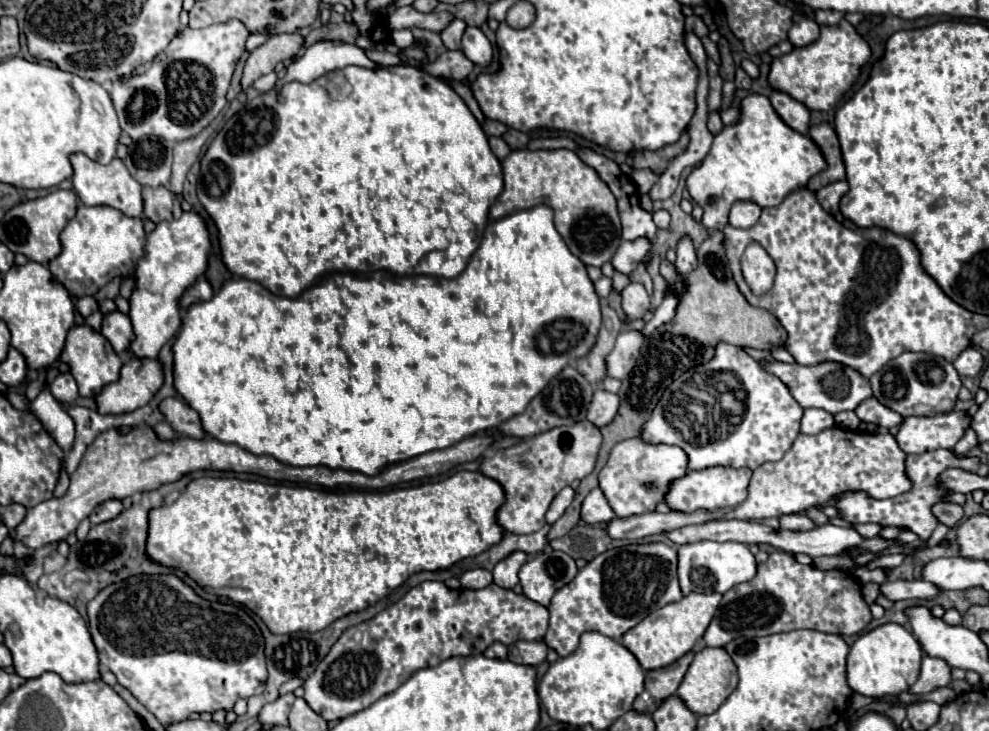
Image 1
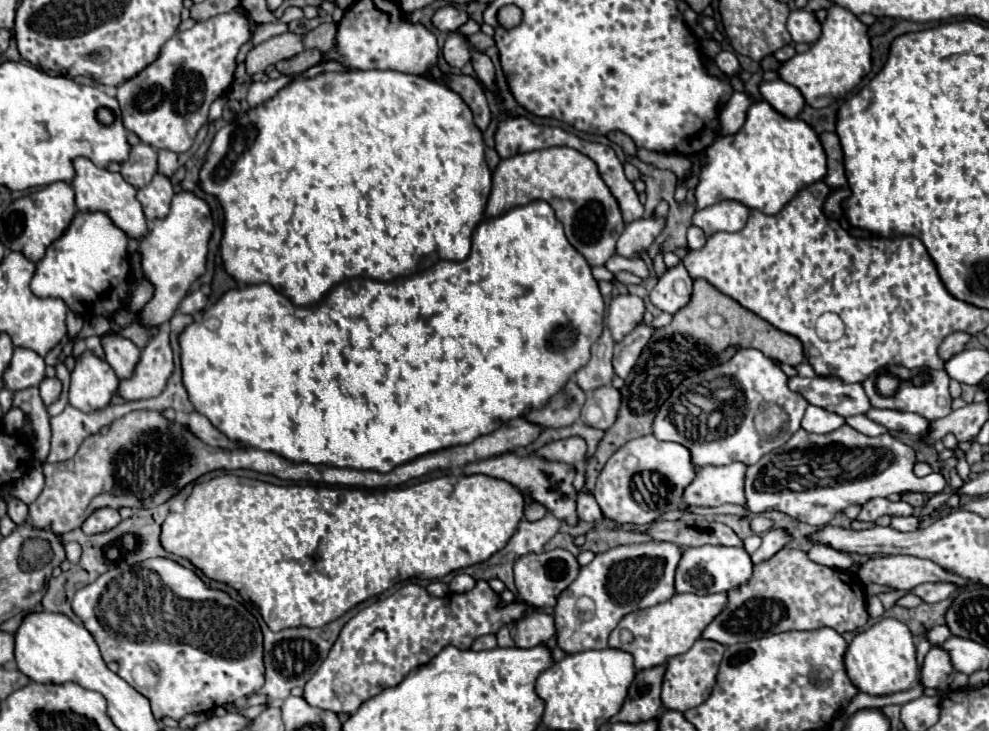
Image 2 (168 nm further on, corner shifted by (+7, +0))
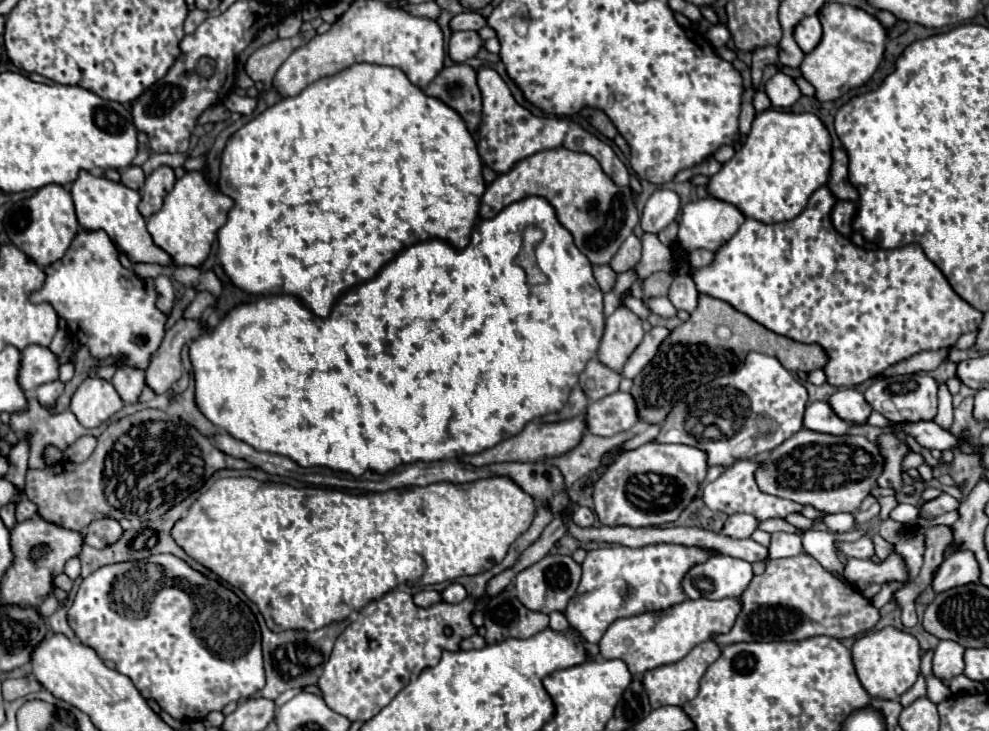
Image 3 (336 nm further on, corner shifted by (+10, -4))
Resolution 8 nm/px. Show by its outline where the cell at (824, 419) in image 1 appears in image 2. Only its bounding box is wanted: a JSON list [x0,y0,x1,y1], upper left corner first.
[802,405,846,433]

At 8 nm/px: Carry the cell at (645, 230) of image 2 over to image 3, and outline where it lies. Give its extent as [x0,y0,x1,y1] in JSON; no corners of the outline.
[641,189,681,233]

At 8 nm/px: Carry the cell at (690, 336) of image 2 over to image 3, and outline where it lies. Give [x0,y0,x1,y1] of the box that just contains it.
[631,295,827,423]

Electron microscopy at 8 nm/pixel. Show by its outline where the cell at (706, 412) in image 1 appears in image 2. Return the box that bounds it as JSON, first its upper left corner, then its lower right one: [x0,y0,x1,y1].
[652,349,808,467]

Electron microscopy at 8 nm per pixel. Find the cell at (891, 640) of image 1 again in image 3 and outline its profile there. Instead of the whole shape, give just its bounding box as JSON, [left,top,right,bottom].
[851,627,921,699]

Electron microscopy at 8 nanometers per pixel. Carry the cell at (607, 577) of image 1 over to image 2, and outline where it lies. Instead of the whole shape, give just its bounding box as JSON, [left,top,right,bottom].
[554,541,682,653]

